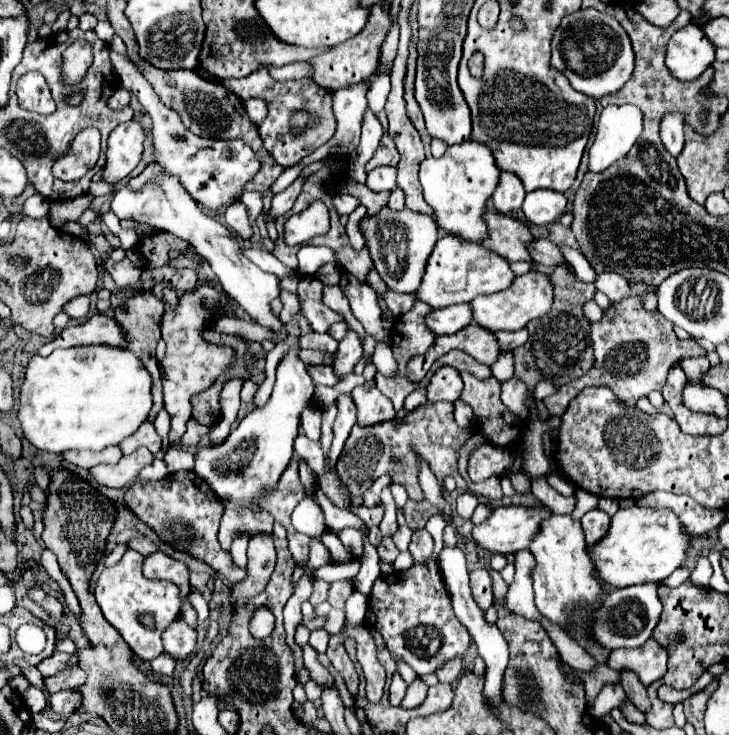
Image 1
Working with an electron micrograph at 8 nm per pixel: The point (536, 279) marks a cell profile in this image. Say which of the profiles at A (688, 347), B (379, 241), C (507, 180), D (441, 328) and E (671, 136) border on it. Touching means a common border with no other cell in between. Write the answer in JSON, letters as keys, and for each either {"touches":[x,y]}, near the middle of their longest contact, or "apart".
{"A":"apart","B":"apart","C":"apart","D":{"touches":[471,311]},"E":"apart"}

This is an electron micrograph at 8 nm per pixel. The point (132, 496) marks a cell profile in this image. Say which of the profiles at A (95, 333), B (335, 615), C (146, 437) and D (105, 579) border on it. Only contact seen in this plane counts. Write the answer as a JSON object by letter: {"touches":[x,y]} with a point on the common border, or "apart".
{"A":"apart","B":"apart","C":"apart","D":"apart"}

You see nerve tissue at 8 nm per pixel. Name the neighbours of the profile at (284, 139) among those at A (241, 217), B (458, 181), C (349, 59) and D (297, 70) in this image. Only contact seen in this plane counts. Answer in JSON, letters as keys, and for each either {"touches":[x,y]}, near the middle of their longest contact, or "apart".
{"A":"apart","B":"apart","C":{"touches":[319,85]},"D":{"touches":[284,80]}}

